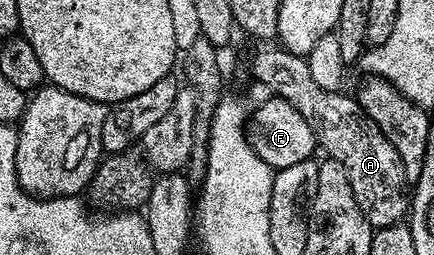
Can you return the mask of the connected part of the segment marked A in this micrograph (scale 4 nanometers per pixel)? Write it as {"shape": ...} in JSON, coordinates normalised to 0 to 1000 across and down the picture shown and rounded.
{"shape":[[[657,192],[638,196],[604,200],[578,239],[583,322],[613,325],[624,376],[664,396],[664,412],[710,475],[730,573],[740,588],[744,576],[758,620],[793,647],[820,804],[829,804],[855,890],[899,890],[906,875],[929,871],[949,808],[949,765],[935,714],[935,655],[903,553],[894,553],[866,475],[839,443],[813,369],[793,373],[786,353],[758,361],[737,345],[698,220]]]}

